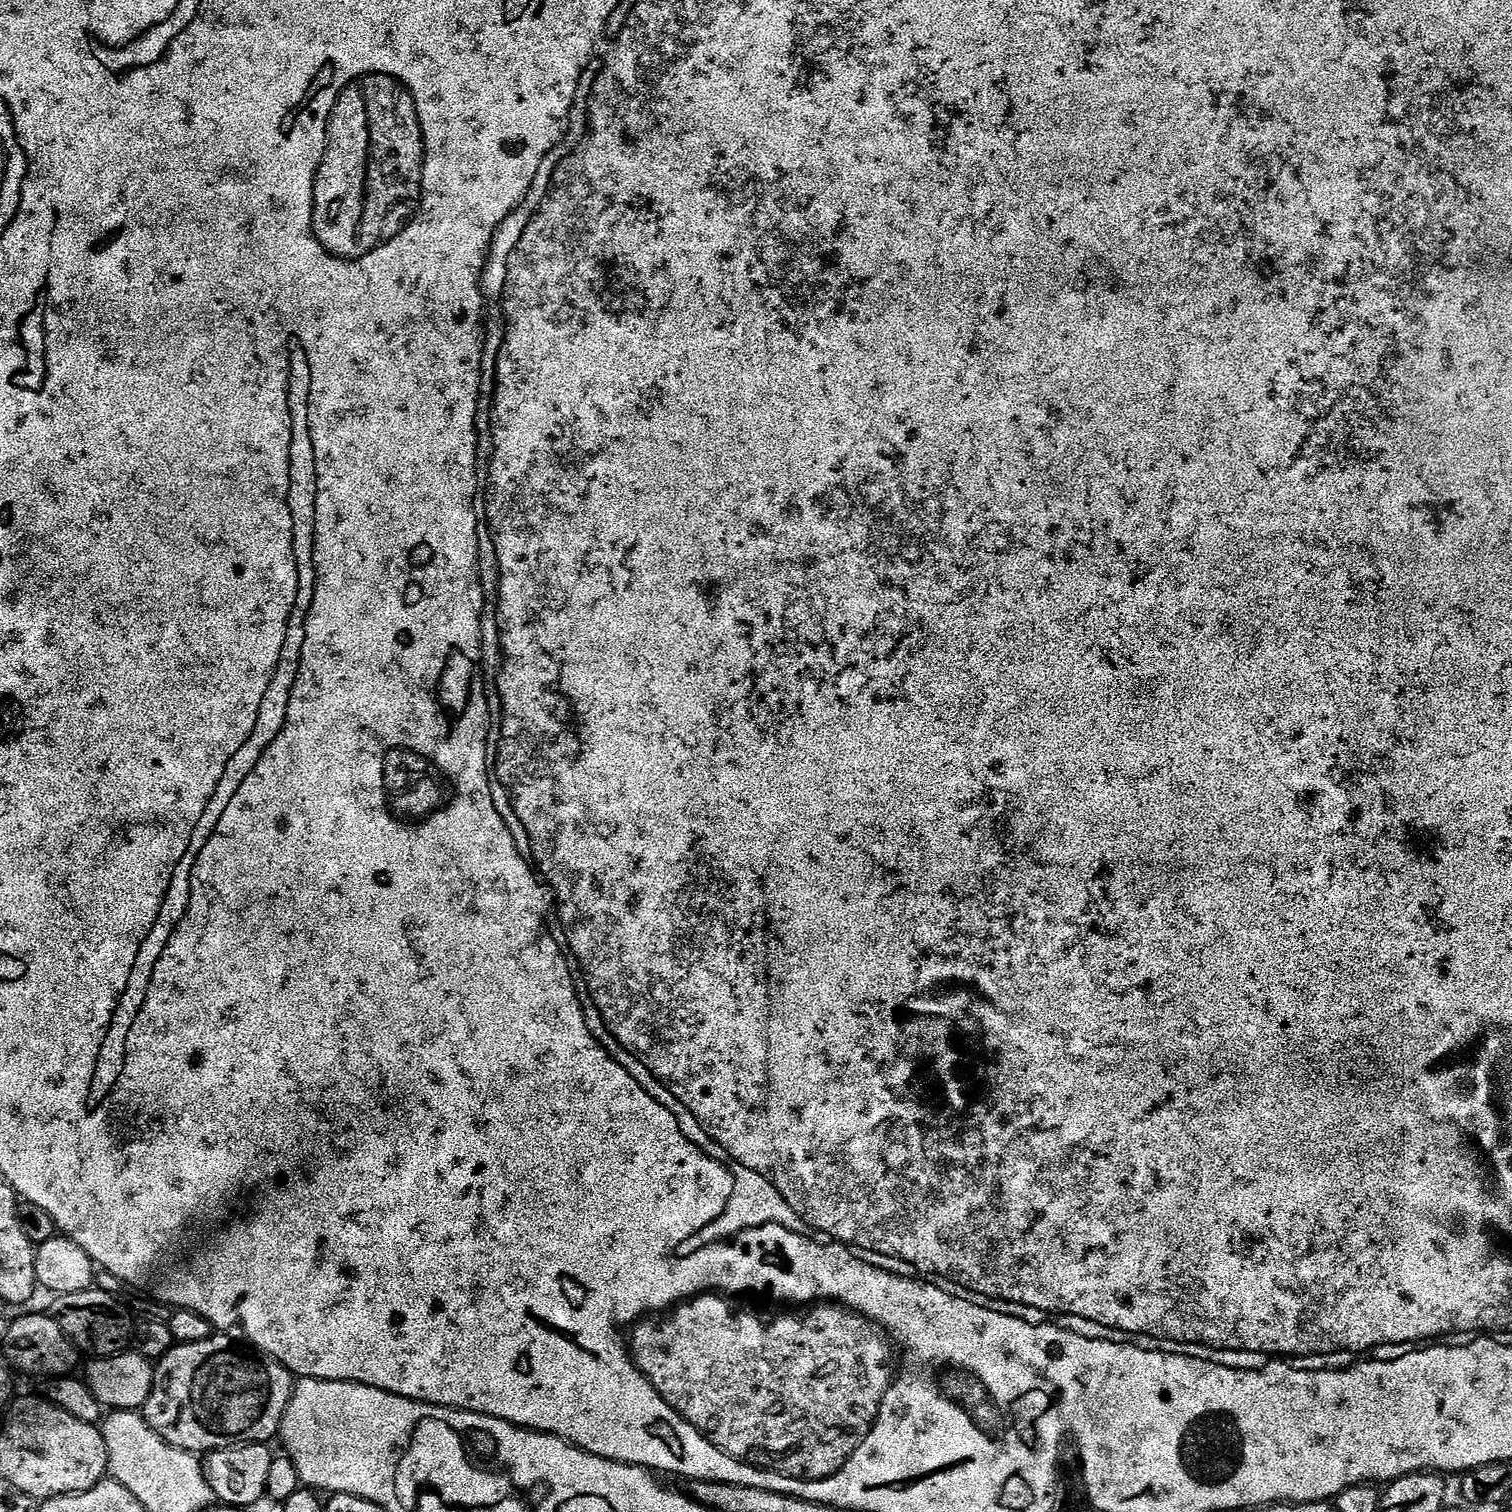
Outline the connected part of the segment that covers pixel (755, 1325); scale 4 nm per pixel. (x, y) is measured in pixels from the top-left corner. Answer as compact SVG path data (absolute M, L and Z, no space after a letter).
M701 1294L693 1296L673 1307L667 1314L655 1318L641 1318L631 1325L630 1355L632 1363L640 1373L654 1386L654 1390L668 1403L670 1410L678 1414L685 1427L696 1432L700 1441L710 1442L710 1446L728 1453L732 1464L740 1464L744 1468L752 1468L752 1472L765 1472L767 1476L780 1476L780 1480L796 1480L803 1482L822 1482L823 1479L839 1475L842 1466L846 1466L849 1457L859 1449L866 1436L874 1431L874 1425L881 1413L882 1398L892 1385L892 1351L886 1333L879 1324L874 1324L859 1312L843 1307L835 1302L820 1302L809 1307L805 1316L776 1316L773 1320L763 1320L752 1312L736 1312L731 1299L720 1294Z

